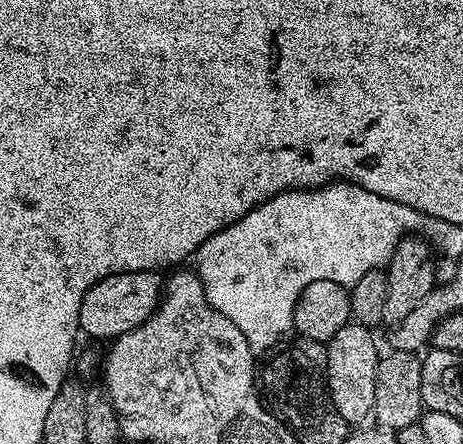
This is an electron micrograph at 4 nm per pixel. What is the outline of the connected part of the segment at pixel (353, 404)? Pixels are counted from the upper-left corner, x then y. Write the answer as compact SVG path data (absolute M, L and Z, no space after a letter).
M348 323L341 327L327 347L327 382L337 407L337 415L347 421L348 426L359 427L366 417L370 418L375 411L375 392L377 391L377 367L381 349L375 346L375 337L370 328L358 323Z

